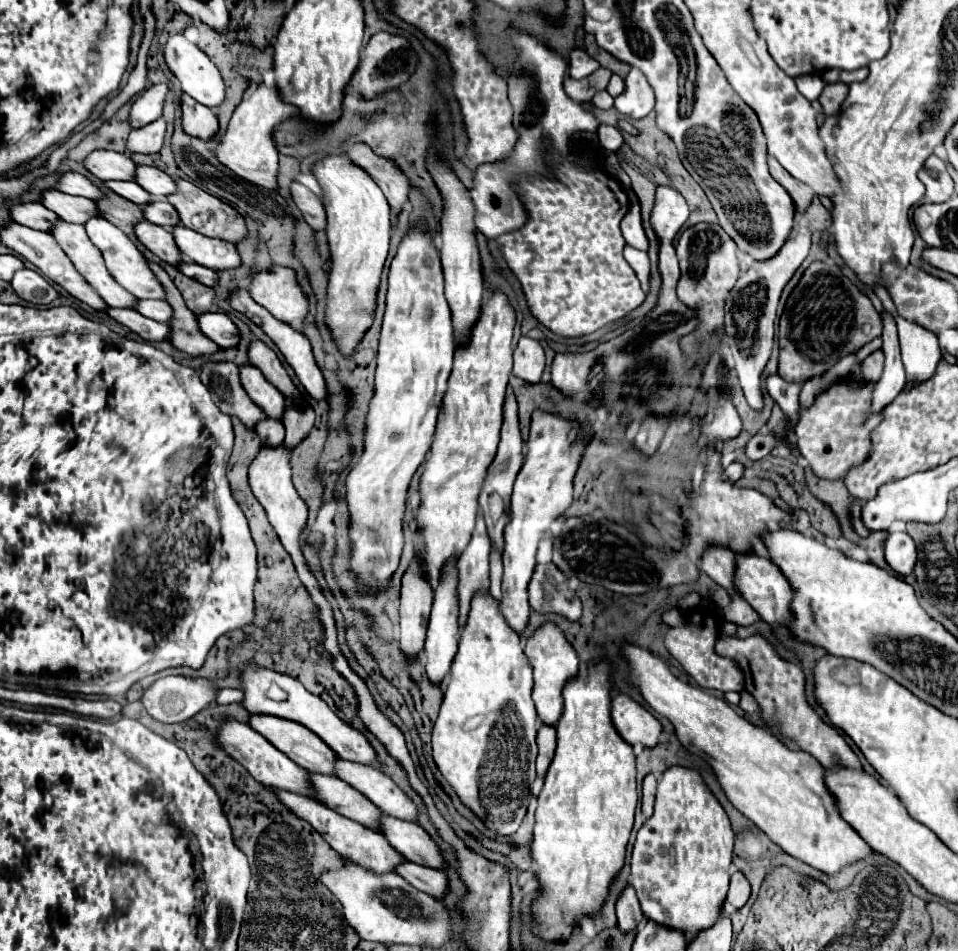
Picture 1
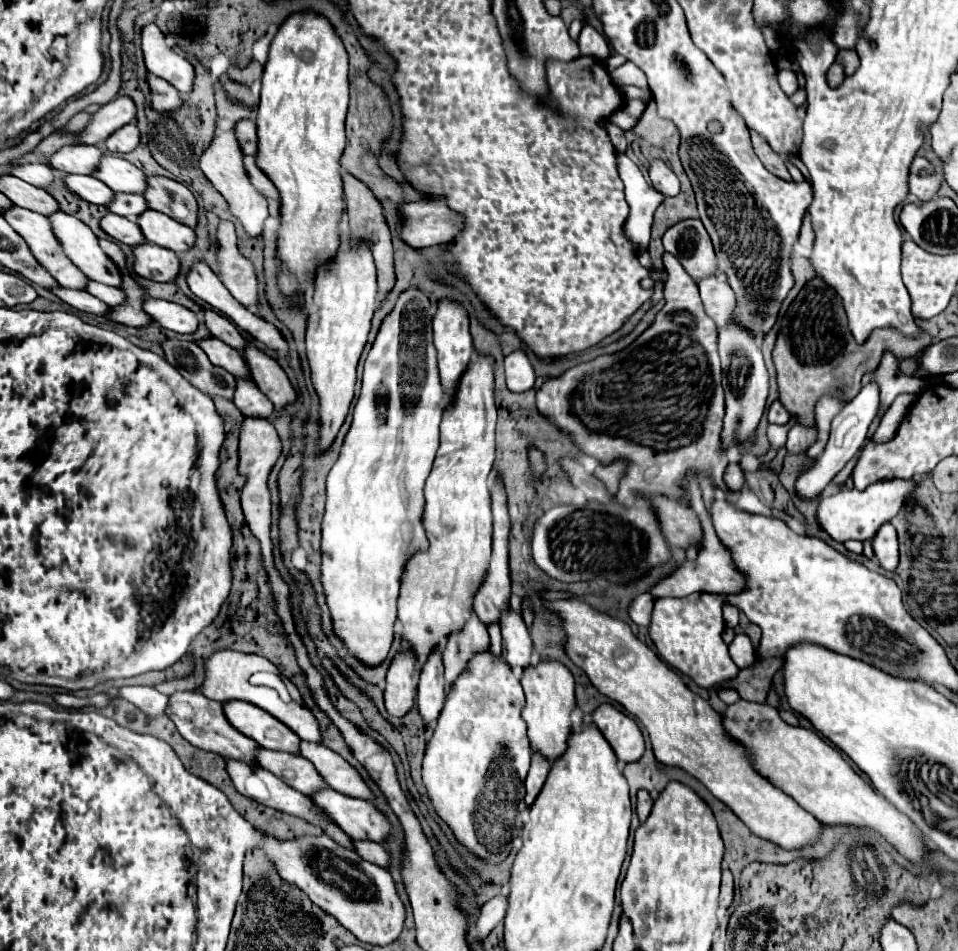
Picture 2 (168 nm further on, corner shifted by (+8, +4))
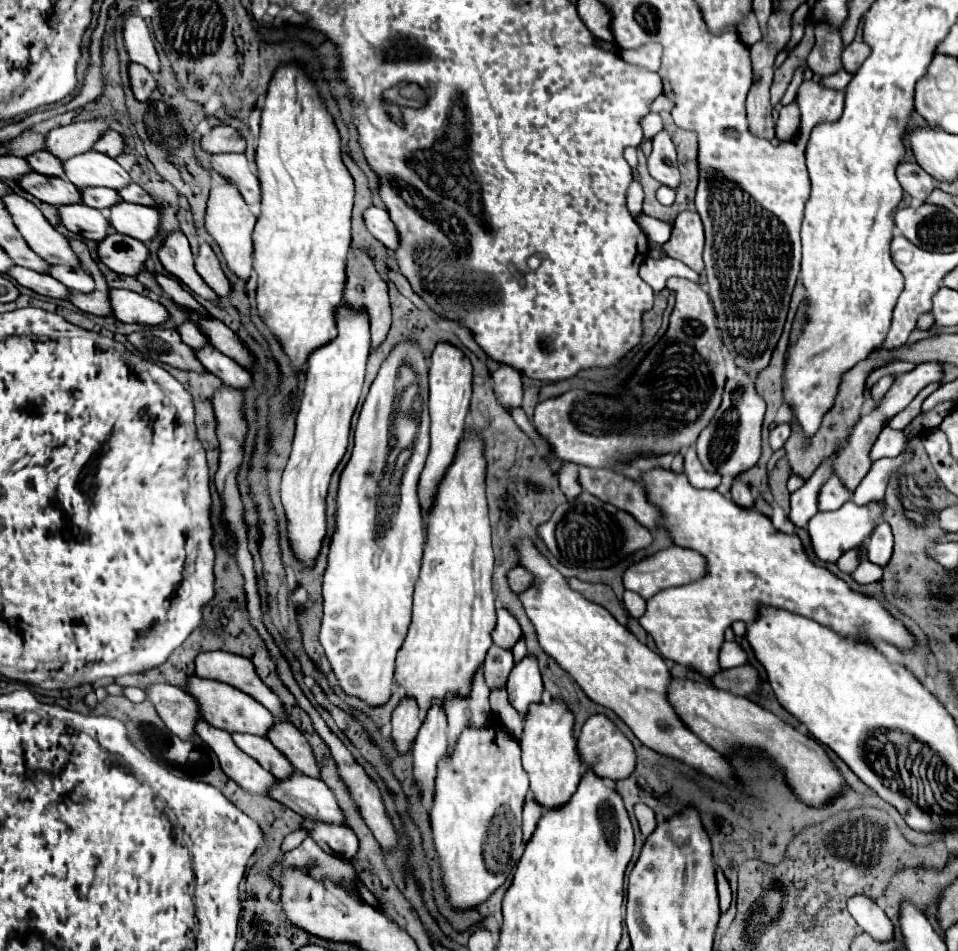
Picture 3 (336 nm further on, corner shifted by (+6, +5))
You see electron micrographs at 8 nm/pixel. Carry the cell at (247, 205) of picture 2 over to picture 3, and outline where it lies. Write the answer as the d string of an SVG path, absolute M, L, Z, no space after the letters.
M212 174L212 190L210 190L210 200L208 200L208 210L206 210L206 230L218 242L228 270L232 270L236 276L240 276L244 280L248 280L250 272L252 272L254 226L256 226L256 216L250 212L244 196L236 188L236 184L226 176Z

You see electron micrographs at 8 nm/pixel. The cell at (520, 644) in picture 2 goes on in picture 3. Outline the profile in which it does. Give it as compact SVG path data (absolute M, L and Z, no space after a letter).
M526 654L520 662L514 662L506 688L508 688L508 698L512 706L520 714L528 710L528 704L542 700L542 678L534 656Z

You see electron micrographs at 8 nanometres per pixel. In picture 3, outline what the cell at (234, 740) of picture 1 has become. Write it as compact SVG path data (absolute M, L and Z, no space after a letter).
M154 684L146 690L146 696L156 706L170 732L182 740L188 740L192 734L196 734L196 724L202 718L200 704L196 704L196 698L190 696L184 688Z

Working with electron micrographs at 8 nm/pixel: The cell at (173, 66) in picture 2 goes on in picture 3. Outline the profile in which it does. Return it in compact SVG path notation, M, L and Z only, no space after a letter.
M130 16L124 26L124 44L132 58L132 62L138 62L146 66L154 76L160 76L160 58L154 46L154 38L146 26L146 20L142 16Z

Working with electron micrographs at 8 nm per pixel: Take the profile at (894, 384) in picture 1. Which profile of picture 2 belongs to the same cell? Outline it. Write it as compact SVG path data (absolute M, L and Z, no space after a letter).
M870 381L866 387L862 387L862 391L850 401L850 405L846 405L834 419L832 419L832 429L830 429L830 439L828 445L824 449L824 453L816 459L816 463L804 471L798 481L796 481L796 495L800 499L812 501L816 497L820 497L826 487L832 483L832 479L838 475L838 471L854 457L854 453L860 449L862 441L866 439L868 427L876 417L876 409L878 409L878 385L874 381Z

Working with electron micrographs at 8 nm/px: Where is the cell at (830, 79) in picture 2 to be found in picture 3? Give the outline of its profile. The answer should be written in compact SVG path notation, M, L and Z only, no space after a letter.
M818 24L816 44L808 56L810 70L820 78L836 74L838 70L842 70L842 50L844 50L844 44L842 44L840 32L826 24Z

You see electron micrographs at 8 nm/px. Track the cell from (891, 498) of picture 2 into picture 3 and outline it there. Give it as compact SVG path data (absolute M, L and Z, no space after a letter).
M848 500L838 510L818 512L816 516L812 516L812 520L808 522L808 534L810 534L812 548L818 554L818 558L824 562L836 562L846 550L856 548L862 540L872 536L872 532L876 530L876 526L880 524L884 516L884 508L886 508L884 500L874 500L864 506L852 504L852 500Z

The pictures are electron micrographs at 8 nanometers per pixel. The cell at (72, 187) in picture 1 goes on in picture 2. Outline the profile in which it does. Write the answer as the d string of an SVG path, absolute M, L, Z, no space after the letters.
M24 163L24 165L14 165L10 173L22 181L28 181L30 185L36 187L46 187L54 181L54 171L48 165L42 163Z

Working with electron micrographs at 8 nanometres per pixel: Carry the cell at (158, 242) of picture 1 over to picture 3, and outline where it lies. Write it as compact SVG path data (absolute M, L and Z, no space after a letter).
M70 204L70 206L58 206L60 220L66 224L66 228L74 234L80 234L86 240L104 240L112 232L112 224L108 224L108 218L94 208L88 208L84 204Z

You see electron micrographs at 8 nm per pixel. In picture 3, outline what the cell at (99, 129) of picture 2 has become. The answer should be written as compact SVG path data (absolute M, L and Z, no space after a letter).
M104 118L60 126L46 136L46 148L60 160L68 160L76 154L92 150L106 130L110 130L110 126Z

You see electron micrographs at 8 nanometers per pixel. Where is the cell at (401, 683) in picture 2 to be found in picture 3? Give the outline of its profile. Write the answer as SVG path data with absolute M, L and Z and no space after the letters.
M402 696L398 706L392 712L392 738L400 752L406 752L412 746L416 732L422 724L418 716L420 716L420 710L416 700L412 696Z

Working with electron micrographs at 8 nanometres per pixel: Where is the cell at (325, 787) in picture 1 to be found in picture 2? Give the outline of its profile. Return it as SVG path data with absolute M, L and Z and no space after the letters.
M260 747L260 749L256 749L256 761L264 769L268 769L276 777L280 777L286 785L290 785L292 789L296 789L304 795L312 795L314 791L328 787L326 781L322 781L322 777L318 777L314 765L310 765L310 761L306 761L298 755L270 751L270 749Z

